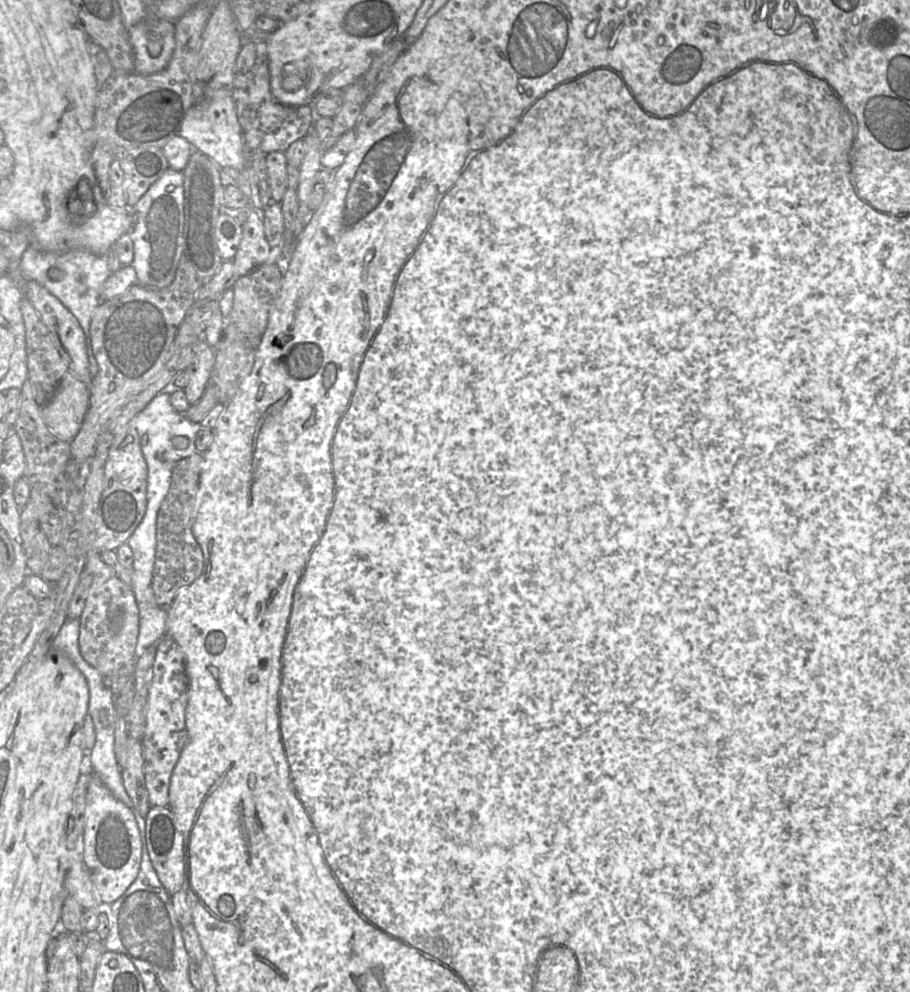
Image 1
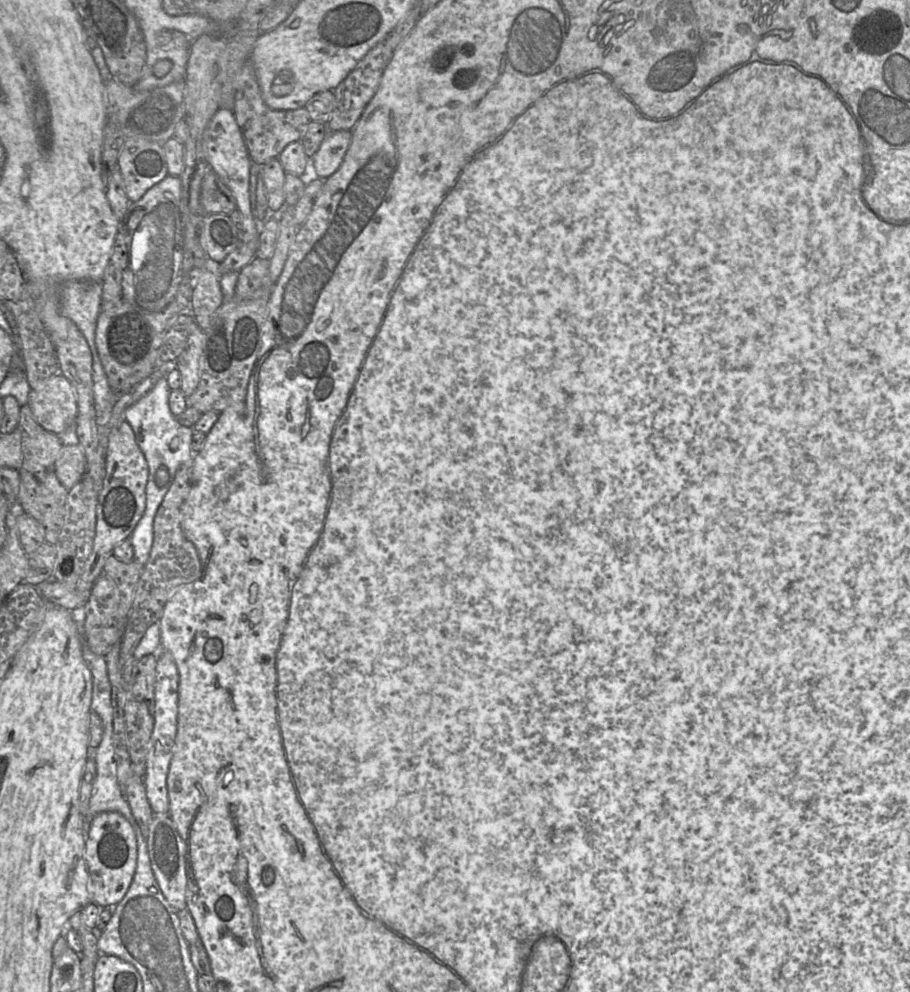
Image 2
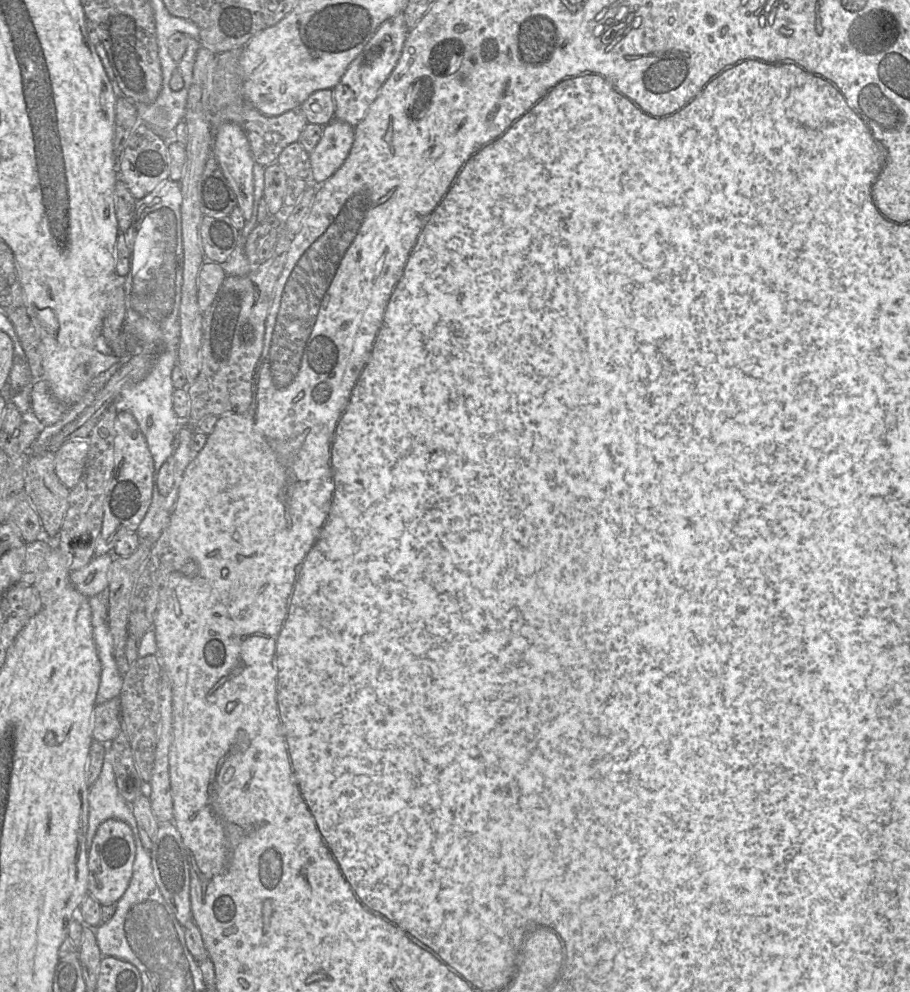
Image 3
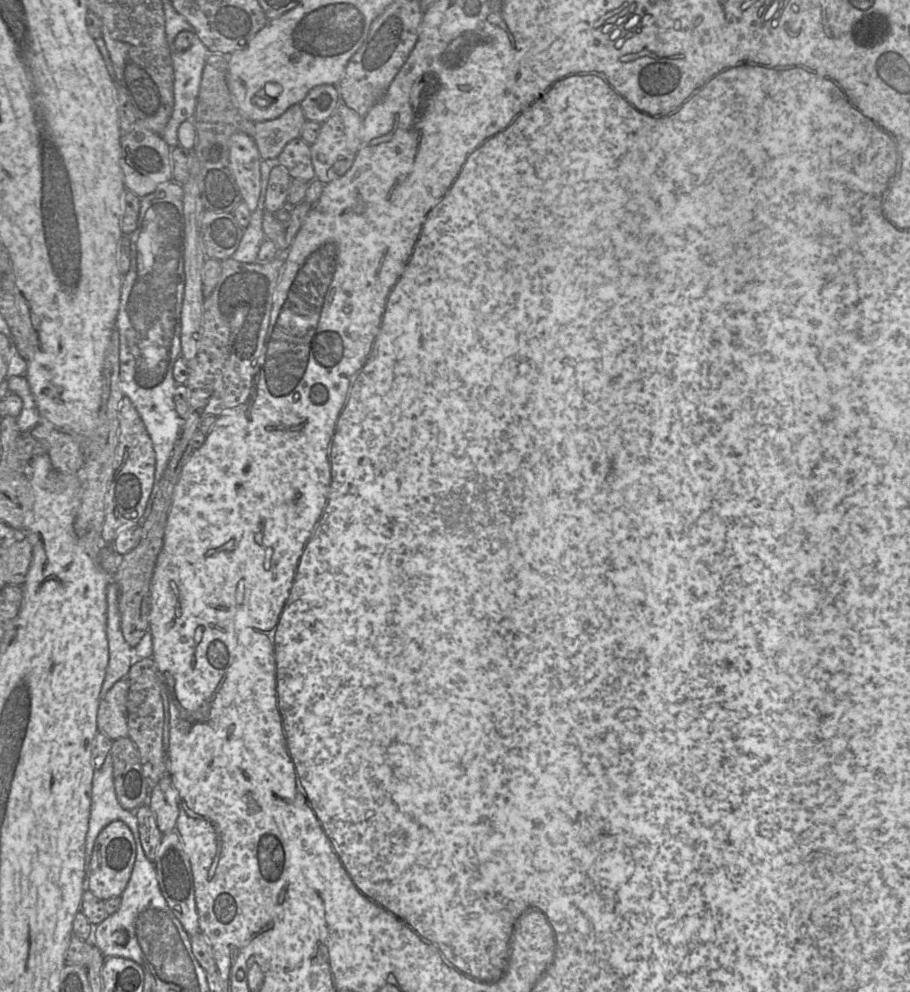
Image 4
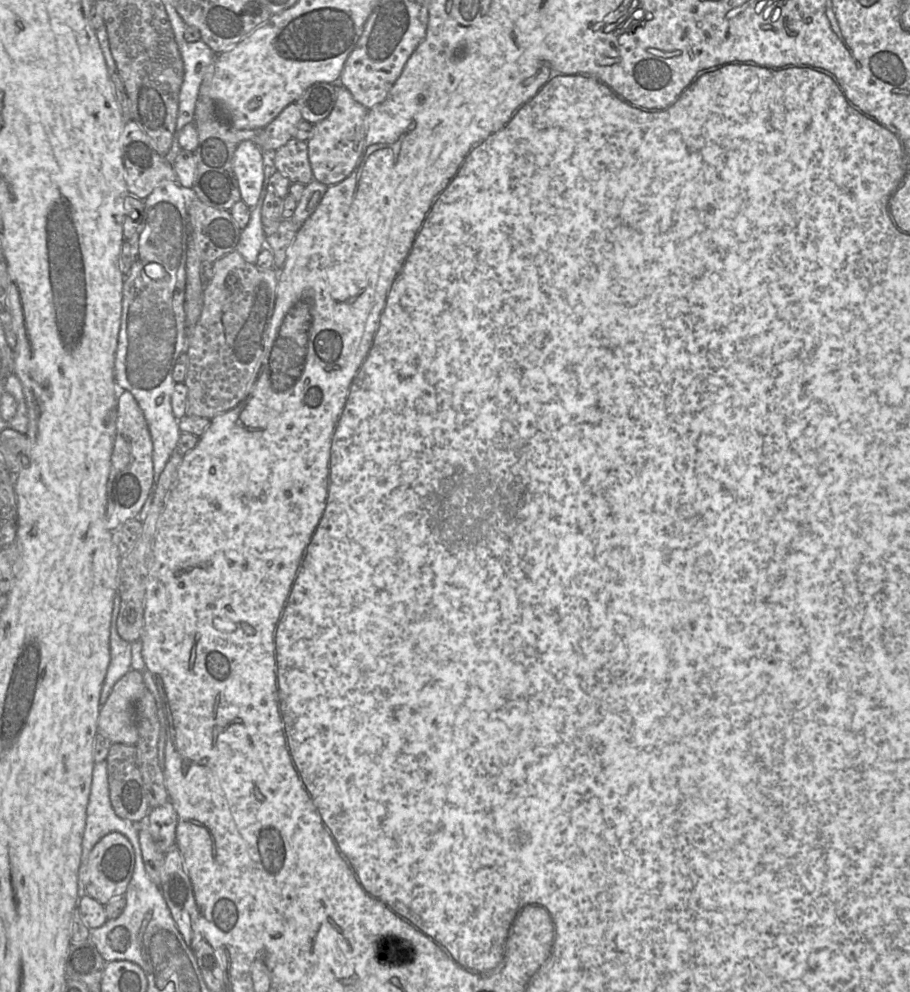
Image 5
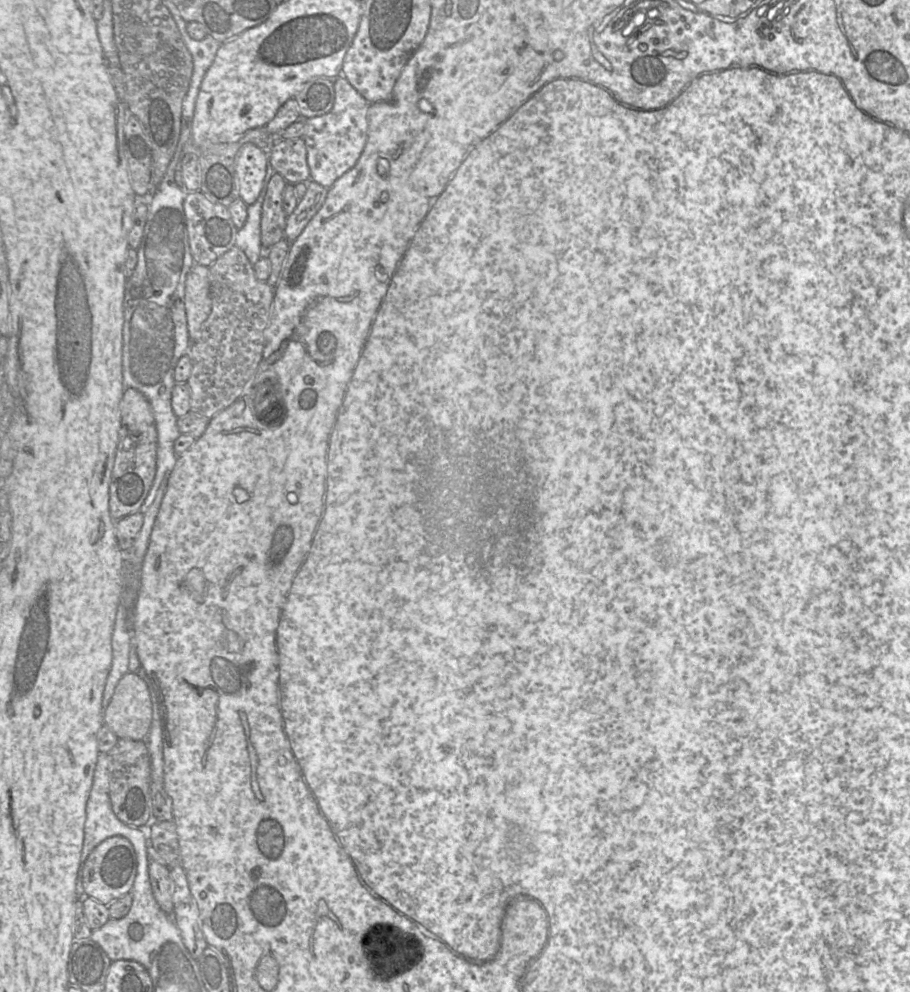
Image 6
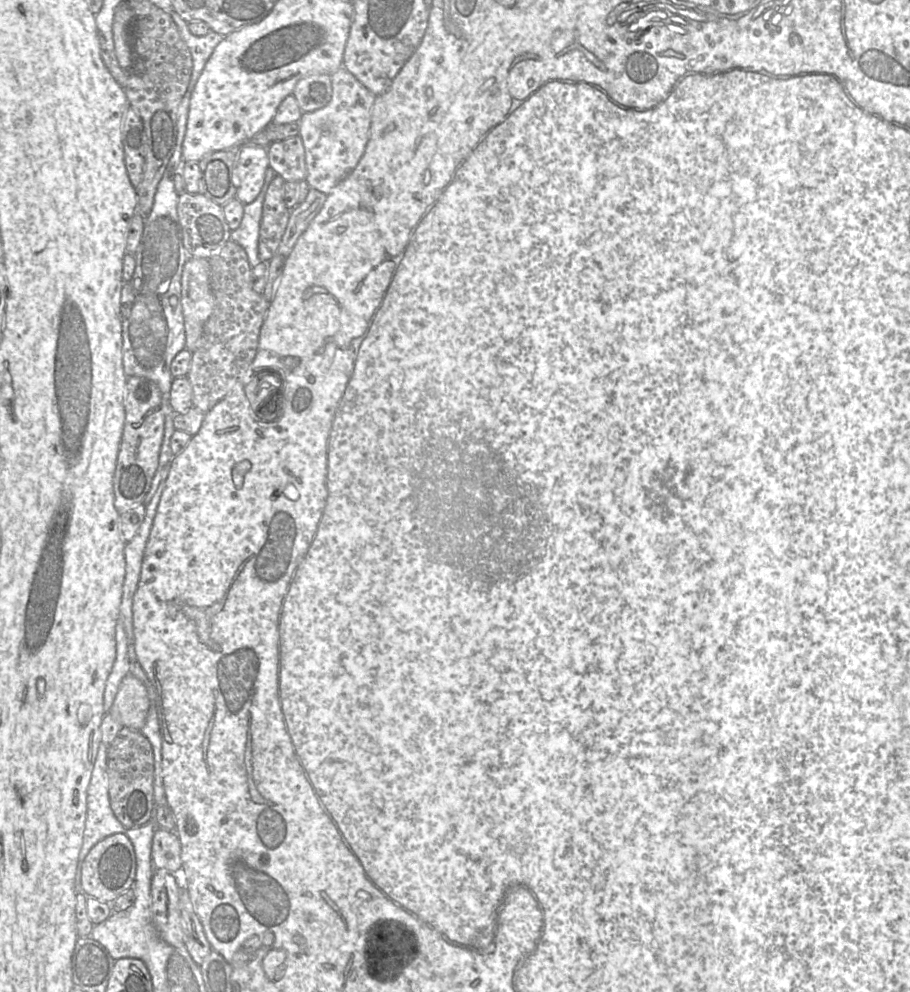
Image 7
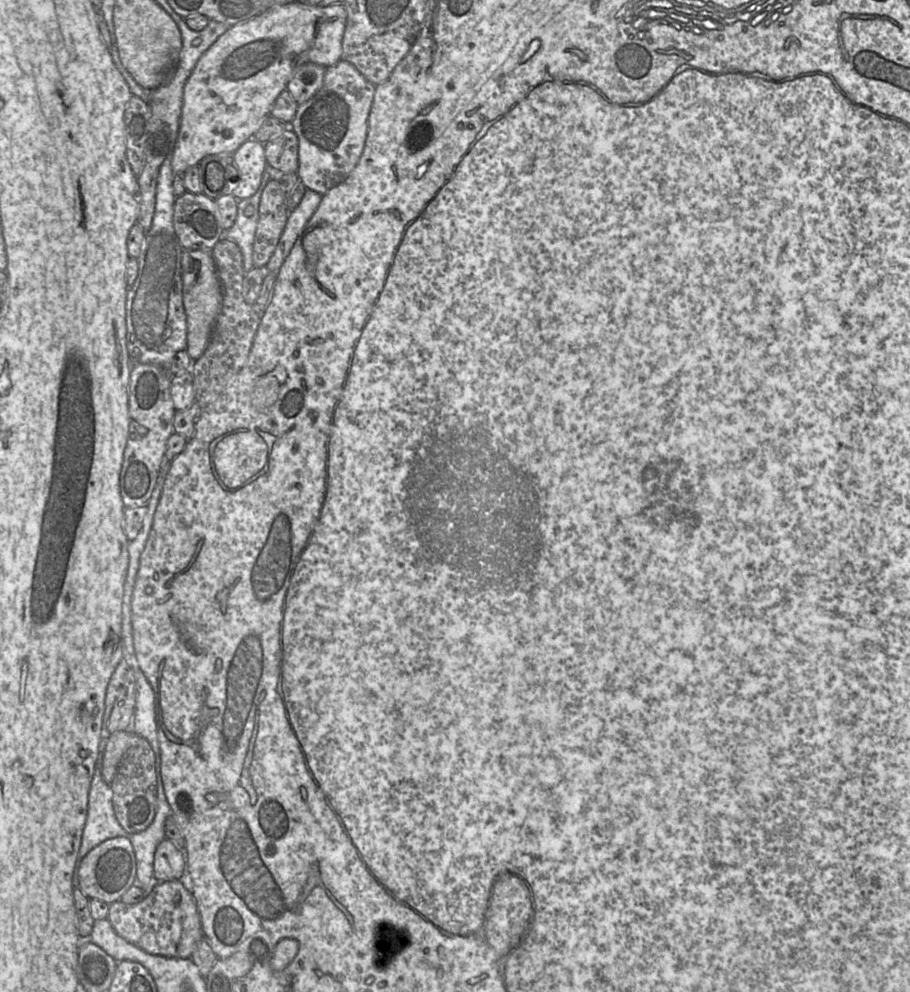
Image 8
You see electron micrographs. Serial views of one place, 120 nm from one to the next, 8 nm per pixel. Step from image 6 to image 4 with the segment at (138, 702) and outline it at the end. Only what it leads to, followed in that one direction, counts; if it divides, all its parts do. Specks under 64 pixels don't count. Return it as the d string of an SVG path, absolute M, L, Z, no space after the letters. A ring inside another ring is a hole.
M123 678L99 701L96 714L98 733L106 735L111 740L128 737L126 710L128 691L129 681Z

